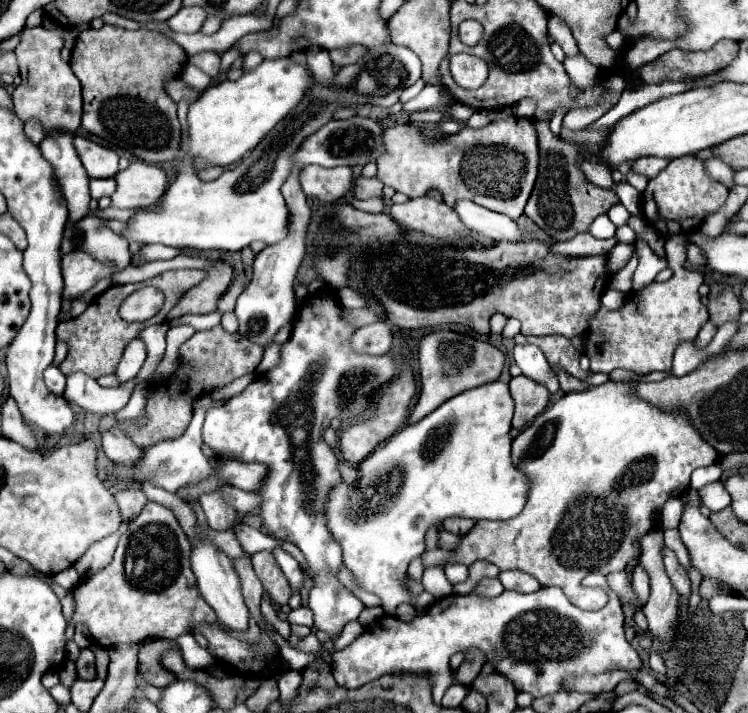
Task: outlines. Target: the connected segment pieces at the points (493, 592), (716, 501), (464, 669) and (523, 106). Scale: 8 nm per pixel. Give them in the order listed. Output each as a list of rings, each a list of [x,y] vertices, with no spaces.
[[[484,578],[478,582],[478,586],[472,590],[472,594],[476,596],[484,596],[484,598],[494,598],[500,596],[504,592],[504,586],[500,584],[498,578]]]
[[[714,482],[714,484],[704,486],[700,490],[700,496],[702,496],[702,504],[708,506],[710,512],[718,512],[718,510],[724,510],[726,506],[730,506],[730,496],[724,490],[722,482]]]
[[[468,650],[468,652],[464,652],[464,656],[466,656],[466,662],[458,668],[456,682],[472,684],[484,666],[484,654],[480,650]]]
[[[522,98],[518,104],[512,106],[514,114],[516,116],[522,116],[522,118],[532,118],[534,110],[536,110],[536,100],[534,98]]]

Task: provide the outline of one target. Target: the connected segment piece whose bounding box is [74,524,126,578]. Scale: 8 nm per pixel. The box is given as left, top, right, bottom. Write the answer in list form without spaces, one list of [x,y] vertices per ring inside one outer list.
[[[126,524],[118,532],[114,532],[112,536],[106,536],[104,540],[100,540],[100,542],[92,544],[92,548],[88,548],[88,552],[74,564],[74,568],[78,570],[78,574],[82,578],[102,570],[104,566],[108,566],[112,562],[112,554],[116,550],[116,544],[118,544],[124,530],[126,530]]]

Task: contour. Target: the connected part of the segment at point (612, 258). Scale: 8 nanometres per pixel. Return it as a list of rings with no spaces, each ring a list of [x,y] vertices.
[[[618,243],[608,252],[608,270],[615,274],[629,262],[635,246],[633,244]]]

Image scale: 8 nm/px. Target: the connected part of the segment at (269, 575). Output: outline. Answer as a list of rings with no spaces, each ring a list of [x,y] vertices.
[[[256,552],[254,554],[254,570],[256,570],[260,582],[264,584],[264,590],[268,590],[272,594],[272,598],[280,606],[284,606],[288,602],[288,598],[292,596],[292,588],[286,580],[284,572],[276,564],[272,552]]]

